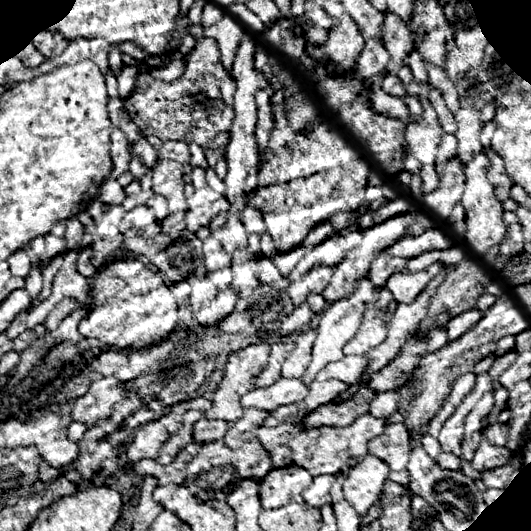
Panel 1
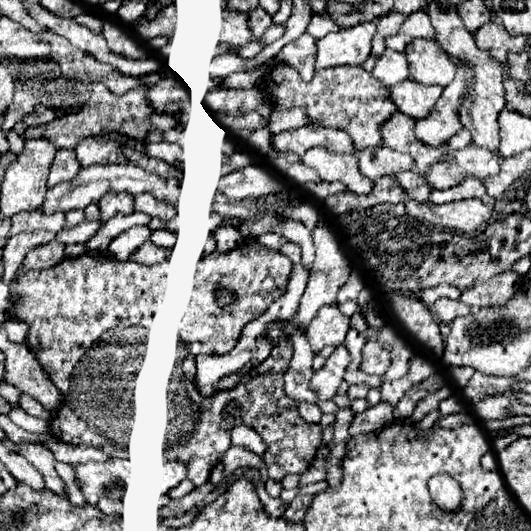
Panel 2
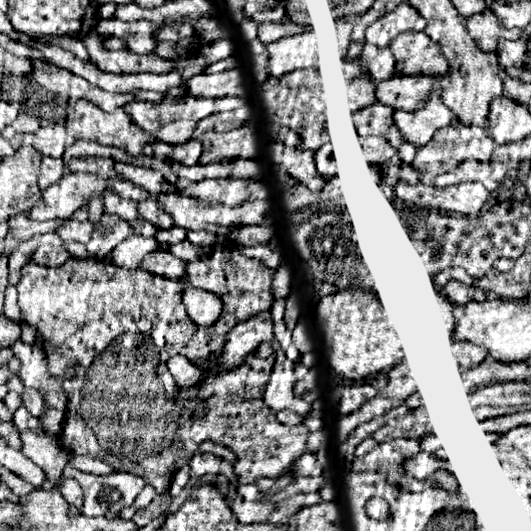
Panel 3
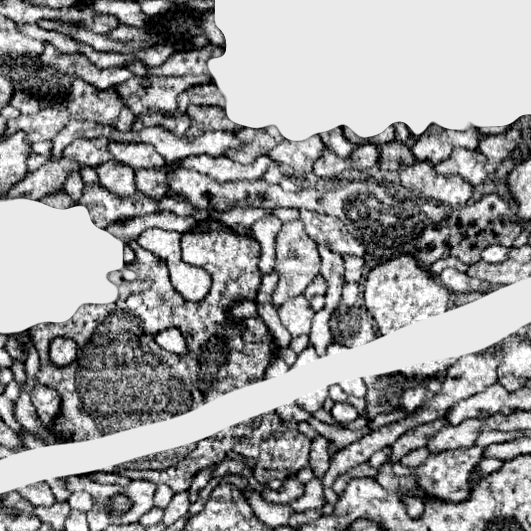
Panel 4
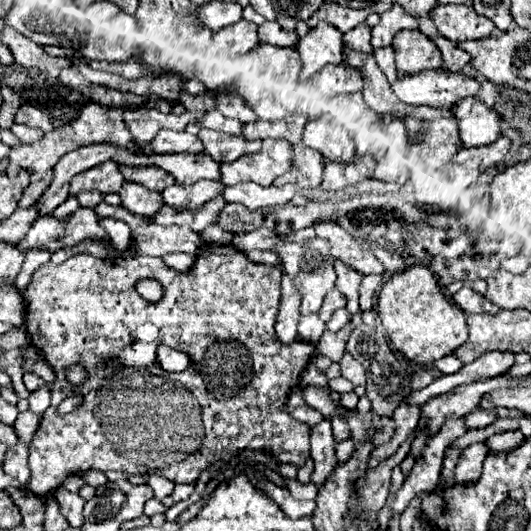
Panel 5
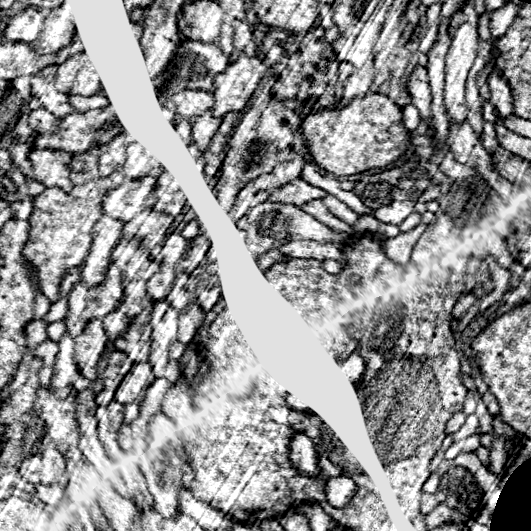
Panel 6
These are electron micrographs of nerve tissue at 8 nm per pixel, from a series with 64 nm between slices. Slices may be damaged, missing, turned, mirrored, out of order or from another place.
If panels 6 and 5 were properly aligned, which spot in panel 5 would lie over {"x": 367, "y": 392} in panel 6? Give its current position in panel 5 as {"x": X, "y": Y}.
{"x": 158, "y": 383}

